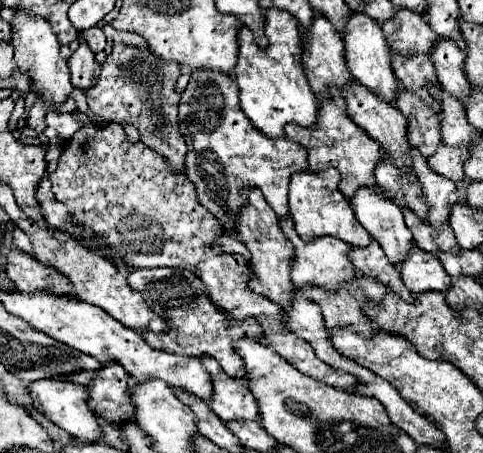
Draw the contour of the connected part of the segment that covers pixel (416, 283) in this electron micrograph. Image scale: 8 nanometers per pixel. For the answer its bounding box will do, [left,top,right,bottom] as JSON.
[397,248,451,294]

